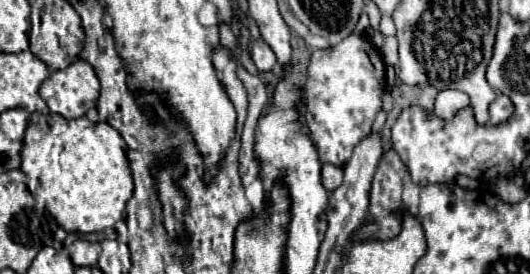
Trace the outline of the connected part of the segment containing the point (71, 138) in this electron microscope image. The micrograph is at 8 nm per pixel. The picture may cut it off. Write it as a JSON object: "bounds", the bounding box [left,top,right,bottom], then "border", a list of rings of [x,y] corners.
{"bounds":[21,114,133,232],"border":[[[31,114],[29,126],[25,130],[21,150],[21,170],[28,178],[27,187],[35,202],[43,208],[47,208],[59,226],[63,226],[67,232],[101,232],[109,226],[113,226],[117,220],[123,218],[125,204],[133,194],[133,180],[129,162],[123,150],[125,142],[121,134],[107,126],[105,122],[91,124],[85,116],[75,120],[65,120],[59,114]]]}

